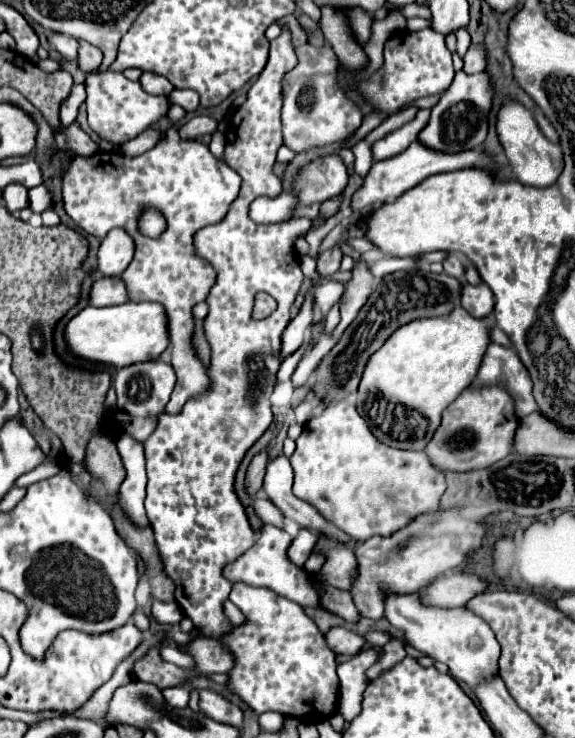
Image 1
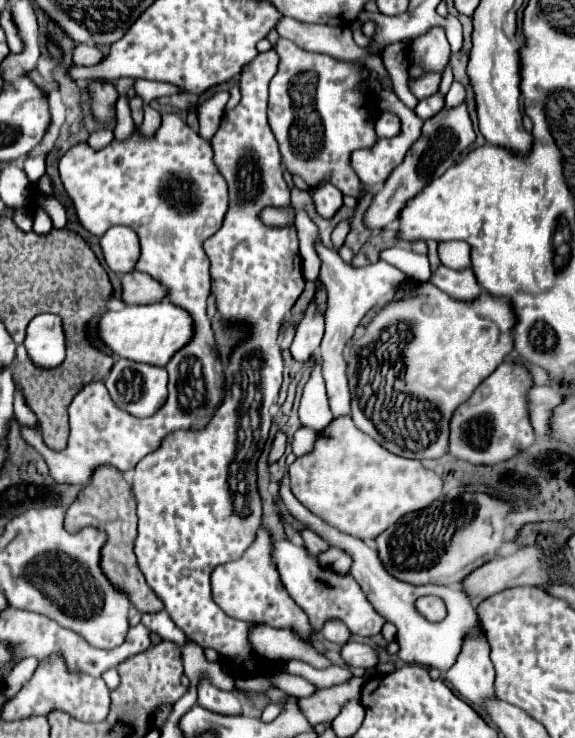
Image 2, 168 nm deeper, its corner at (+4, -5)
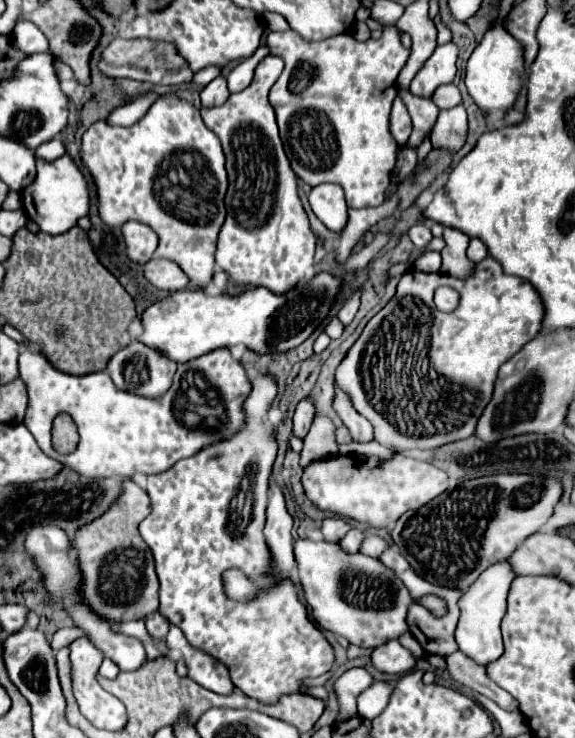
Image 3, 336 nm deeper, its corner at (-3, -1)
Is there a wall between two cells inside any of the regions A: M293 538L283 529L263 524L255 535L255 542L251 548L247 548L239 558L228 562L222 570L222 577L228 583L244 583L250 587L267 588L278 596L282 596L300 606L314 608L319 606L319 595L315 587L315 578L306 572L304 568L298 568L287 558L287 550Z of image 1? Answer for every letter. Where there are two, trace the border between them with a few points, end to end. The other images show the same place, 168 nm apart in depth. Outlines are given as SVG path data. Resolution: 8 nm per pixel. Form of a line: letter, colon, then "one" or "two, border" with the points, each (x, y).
A: one

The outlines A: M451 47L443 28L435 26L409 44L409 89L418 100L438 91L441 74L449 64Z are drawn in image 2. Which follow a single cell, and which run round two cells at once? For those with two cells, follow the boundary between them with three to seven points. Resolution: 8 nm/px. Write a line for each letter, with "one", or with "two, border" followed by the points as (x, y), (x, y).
A: two, border (440, 74), (427, 71), (410, 81)

